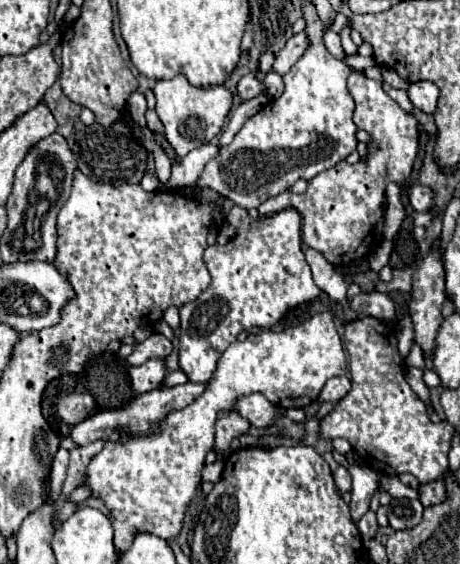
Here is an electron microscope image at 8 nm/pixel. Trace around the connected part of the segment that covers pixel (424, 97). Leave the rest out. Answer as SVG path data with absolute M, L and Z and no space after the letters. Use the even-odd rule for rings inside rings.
M413 82L407 90L409 100L415 108L433 114L439 100L439 88L433 82Z

